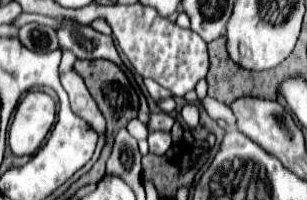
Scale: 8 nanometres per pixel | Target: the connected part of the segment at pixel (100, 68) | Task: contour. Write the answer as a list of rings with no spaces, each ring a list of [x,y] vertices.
[[[77,59],[77,61],[75,61],[75,71],[83,77],[83,81],[85,81],[89,93],[91,93],[93,99],[97,101],[97,105],[99,105],[99,109],[101,109],[105,121],[107,121],[105,147],[103,147],[103,151],[101,151],[99,161],[97,161],[97,163],[91,167],[91,171],[87,173],[89,181],[97,183],[97,181],[105,175],[105,161],[107,161],[107,157],[109,157],[109,153],[111,153],[111,145],[113,145],[115,131],[121,129],[121,127],[125,127],[129,119],[137,117],[139,101],[137,101],[135,89],[131,87],[131,83],[129,83],[129,79],[125,77],[125,73],[123,73],[115,63],[111,63],[111,61],[105,61],[105,59],[97,59],[97,61],[79,61],[79,59]]]

